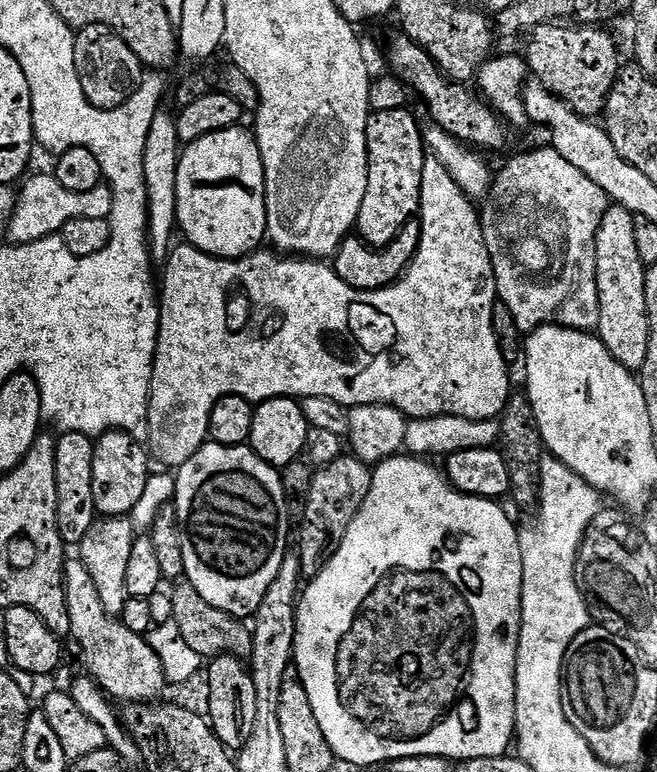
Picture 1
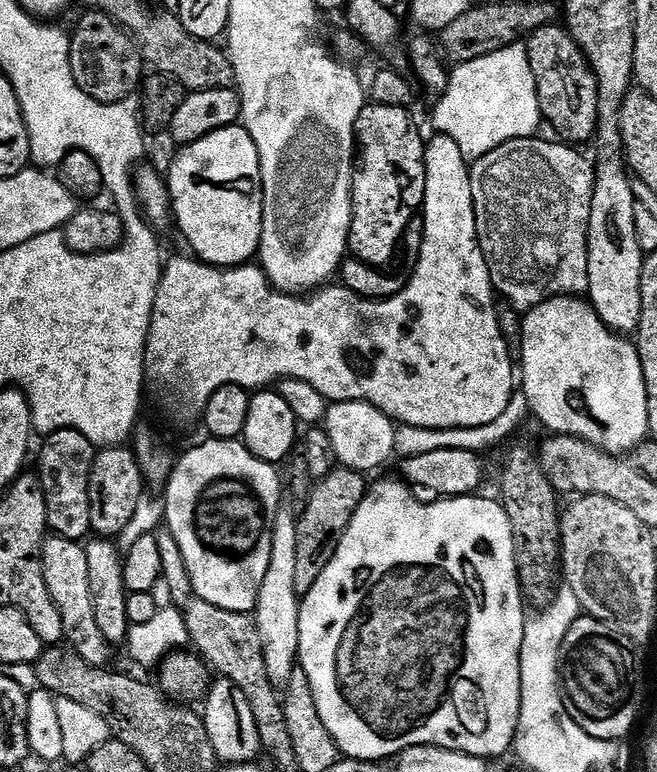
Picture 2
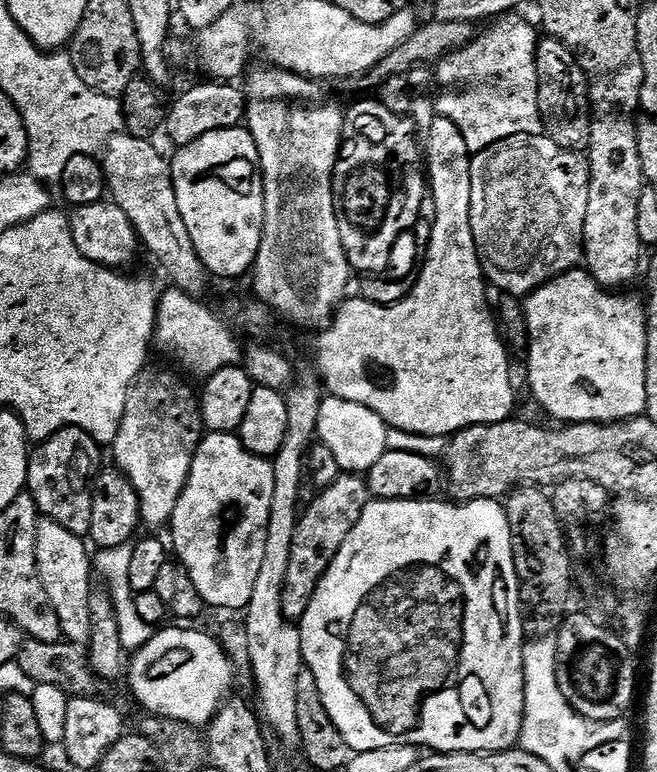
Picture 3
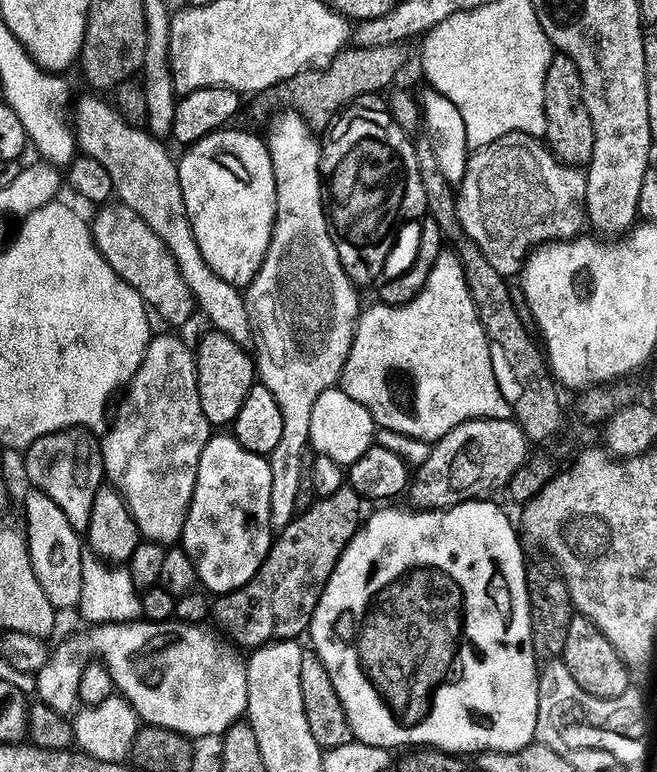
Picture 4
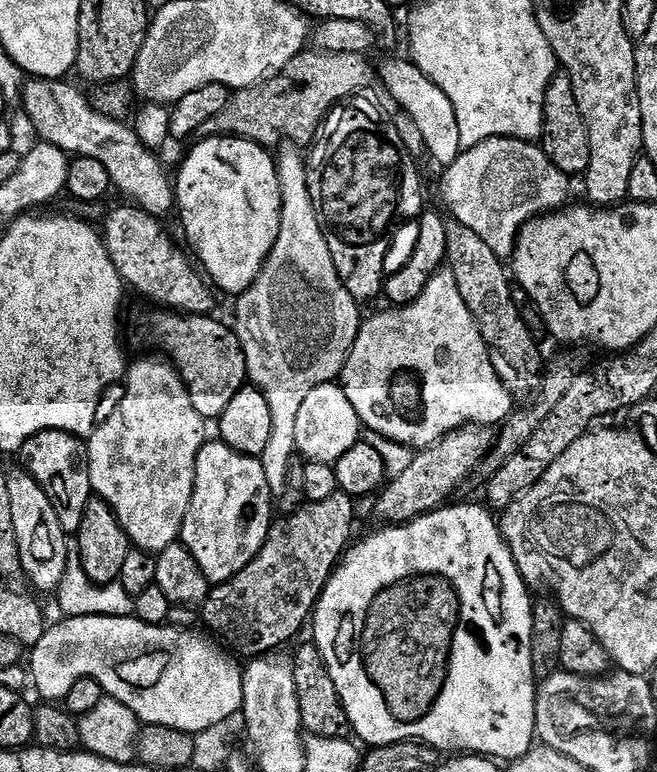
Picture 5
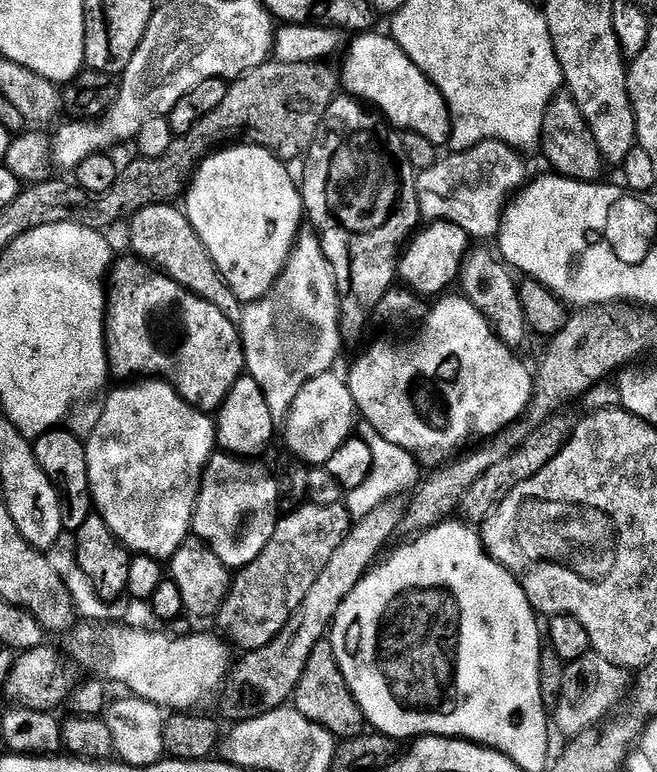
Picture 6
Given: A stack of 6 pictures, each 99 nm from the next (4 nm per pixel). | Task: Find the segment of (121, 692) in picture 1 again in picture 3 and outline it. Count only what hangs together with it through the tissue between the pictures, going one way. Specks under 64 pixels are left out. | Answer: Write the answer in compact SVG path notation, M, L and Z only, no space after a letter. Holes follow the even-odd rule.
M44 518L36 525L36 565L46 598L50 598L54 614L58 614L63 639L81 646L87 645L92 633L88 594L94 587L94 564L90 554L88 558L87 547L89 545L81 537L70 534L70 530L58 526L58 522Z

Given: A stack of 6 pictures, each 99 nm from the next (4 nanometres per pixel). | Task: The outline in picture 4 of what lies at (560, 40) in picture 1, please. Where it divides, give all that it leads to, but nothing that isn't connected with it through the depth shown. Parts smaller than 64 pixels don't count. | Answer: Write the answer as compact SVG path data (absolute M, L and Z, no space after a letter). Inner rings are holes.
M553 55L550 66L546 70L546 90L544 91L544 109L546 110L547 147L552 149L561 164L569 166L587 166L592 162L594 154L594 122L590 118L590 110L586 110L584 87L578 66L569 56Z

